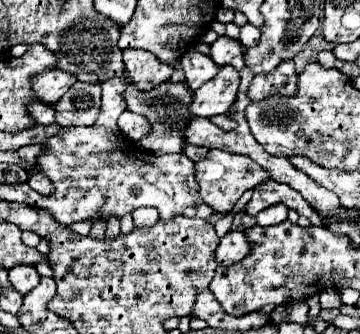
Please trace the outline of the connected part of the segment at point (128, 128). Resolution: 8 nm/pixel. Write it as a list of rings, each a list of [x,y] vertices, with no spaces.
[[[124,111],[120,117],[118,117],[118,127],[120,127],[120,131],[128,137],[128,139],[132,139],[132,141],[138,141],[140,137],[144,137],[150,129],[150,125],[148,125],[148,119],[144,119],[144,117],[140,117],[140,115],[136,115],[136,113],[130,113],[130,111]]]

